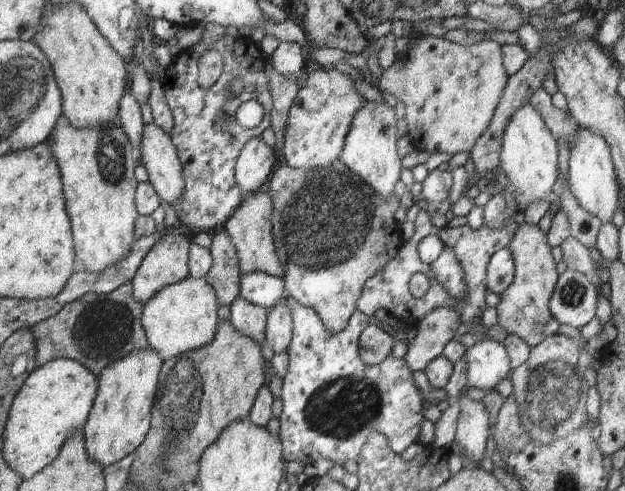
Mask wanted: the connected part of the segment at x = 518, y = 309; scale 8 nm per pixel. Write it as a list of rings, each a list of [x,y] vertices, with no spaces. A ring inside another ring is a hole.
[[[521,223],[514,232],[507,247],[514,258],[515,274],[509,288],[500,296],[496,306],[498,323],[509,335],[517,335],[531,348],[537,346],[545,337],[557,333],[561,325],[550,313],[548,304],[553,294],[558,274],[555,260],[551,255],[552,247],[547,242],[547,235],[538,225]]]

